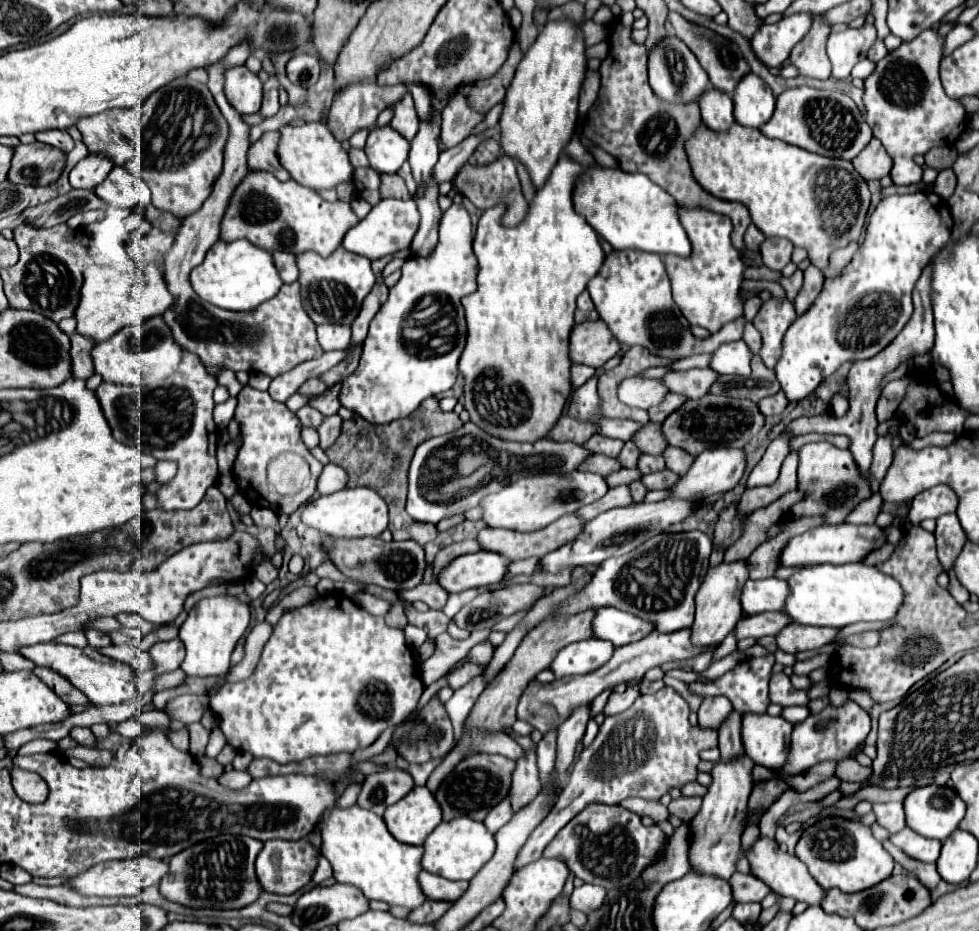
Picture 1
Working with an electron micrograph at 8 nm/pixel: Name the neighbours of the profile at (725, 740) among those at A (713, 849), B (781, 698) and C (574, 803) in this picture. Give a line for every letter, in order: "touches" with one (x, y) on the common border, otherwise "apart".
A: touches (731, 758)
B: apart
C: touches (717, 739)

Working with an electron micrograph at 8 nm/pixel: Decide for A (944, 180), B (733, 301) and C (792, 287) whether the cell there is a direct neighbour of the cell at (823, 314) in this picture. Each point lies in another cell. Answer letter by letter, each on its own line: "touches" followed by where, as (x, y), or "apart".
A: touches (938, 195)
B: apart
C: apart

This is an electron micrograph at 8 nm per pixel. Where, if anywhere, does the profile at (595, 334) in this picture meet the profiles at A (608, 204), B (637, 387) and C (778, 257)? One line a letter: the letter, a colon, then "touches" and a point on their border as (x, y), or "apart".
A: apart
B: apart
C: apart

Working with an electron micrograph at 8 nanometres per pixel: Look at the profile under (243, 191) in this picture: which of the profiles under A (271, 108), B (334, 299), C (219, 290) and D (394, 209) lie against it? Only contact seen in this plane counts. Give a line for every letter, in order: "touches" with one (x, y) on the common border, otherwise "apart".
A: apart
B: touches (318, 253)
C: touches (249, 241)
D: touches (348, 230)

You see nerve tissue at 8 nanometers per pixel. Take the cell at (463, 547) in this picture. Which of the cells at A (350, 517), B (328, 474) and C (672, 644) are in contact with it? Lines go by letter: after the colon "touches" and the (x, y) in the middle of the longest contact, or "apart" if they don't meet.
A: apart
B: apart
C: apart

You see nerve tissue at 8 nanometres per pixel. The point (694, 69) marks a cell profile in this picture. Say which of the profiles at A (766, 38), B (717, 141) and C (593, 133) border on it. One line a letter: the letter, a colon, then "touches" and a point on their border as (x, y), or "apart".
A: apart
B: apart
C: touches (654, 91)

